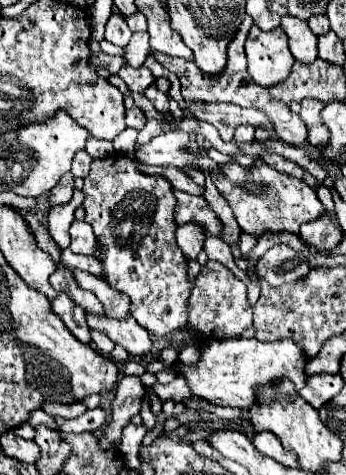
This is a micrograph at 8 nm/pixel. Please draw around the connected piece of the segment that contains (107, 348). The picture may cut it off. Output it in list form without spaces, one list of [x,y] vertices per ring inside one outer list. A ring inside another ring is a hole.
[[[92,330],[92,340],[96,344],[96,350],[104,356],[110,356],[110,352],[114,350],[114,342],[108,342],[108,338],[104,338],[104,334],[98,334],[96,330]]]

